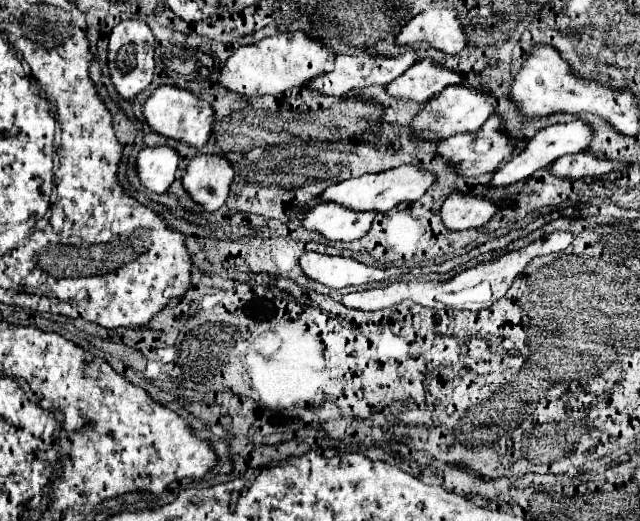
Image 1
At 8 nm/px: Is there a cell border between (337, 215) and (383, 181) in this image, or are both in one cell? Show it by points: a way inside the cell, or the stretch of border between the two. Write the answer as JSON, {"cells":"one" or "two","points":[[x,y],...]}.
{"cells":"two","points":[[317,202],[322,203],[332,201],[340,203],[342,206],[345,206],[347,209],[350,210],[376,210],[377,213]]}

